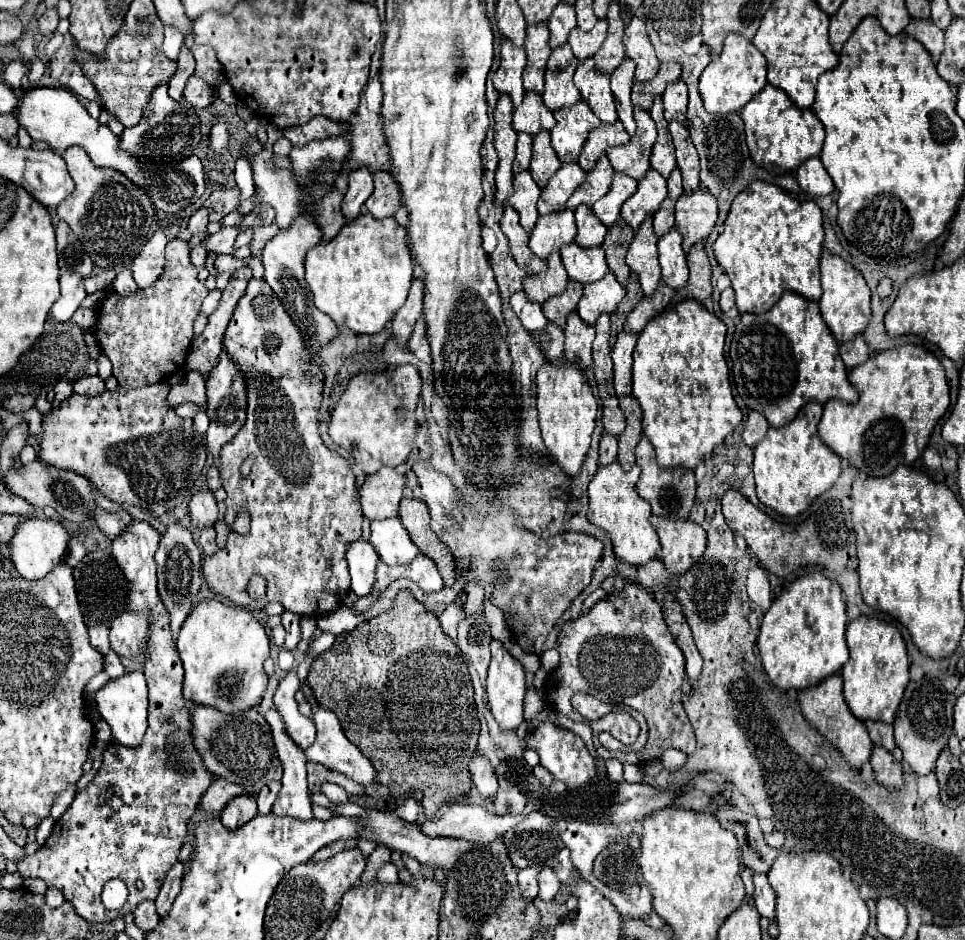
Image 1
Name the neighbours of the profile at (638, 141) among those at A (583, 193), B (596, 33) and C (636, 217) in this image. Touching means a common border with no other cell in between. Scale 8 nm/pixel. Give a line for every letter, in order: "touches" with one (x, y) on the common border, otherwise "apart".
A: touches (610, 163)
B: apart
C: touches (644, 175)

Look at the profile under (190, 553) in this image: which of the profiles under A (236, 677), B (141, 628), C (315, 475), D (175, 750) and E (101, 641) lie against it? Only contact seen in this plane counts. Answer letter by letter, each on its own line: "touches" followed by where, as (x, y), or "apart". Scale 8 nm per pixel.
A: touches (183, 622)
B: apart
C: touches (201, 568)
D: touches (158, 591)
E: apart

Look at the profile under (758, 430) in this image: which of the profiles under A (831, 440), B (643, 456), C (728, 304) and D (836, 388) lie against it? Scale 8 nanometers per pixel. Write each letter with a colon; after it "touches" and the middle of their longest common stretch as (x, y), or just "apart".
A: apart
B: apart
C: apart
D: touches (763, 415)

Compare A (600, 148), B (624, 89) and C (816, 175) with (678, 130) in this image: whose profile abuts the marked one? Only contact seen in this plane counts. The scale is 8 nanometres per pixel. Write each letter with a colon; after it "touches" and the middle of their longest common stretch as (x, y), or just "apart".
A: apart
B: apart
C: apart

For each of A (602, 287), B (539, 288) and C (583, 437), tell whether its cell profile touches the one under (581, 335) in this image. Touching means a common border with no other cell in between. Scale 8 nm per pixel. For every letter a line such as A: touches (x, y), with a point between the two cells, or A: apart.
A: touches (583, 320)
B: apart
C: touches (575, 364)

